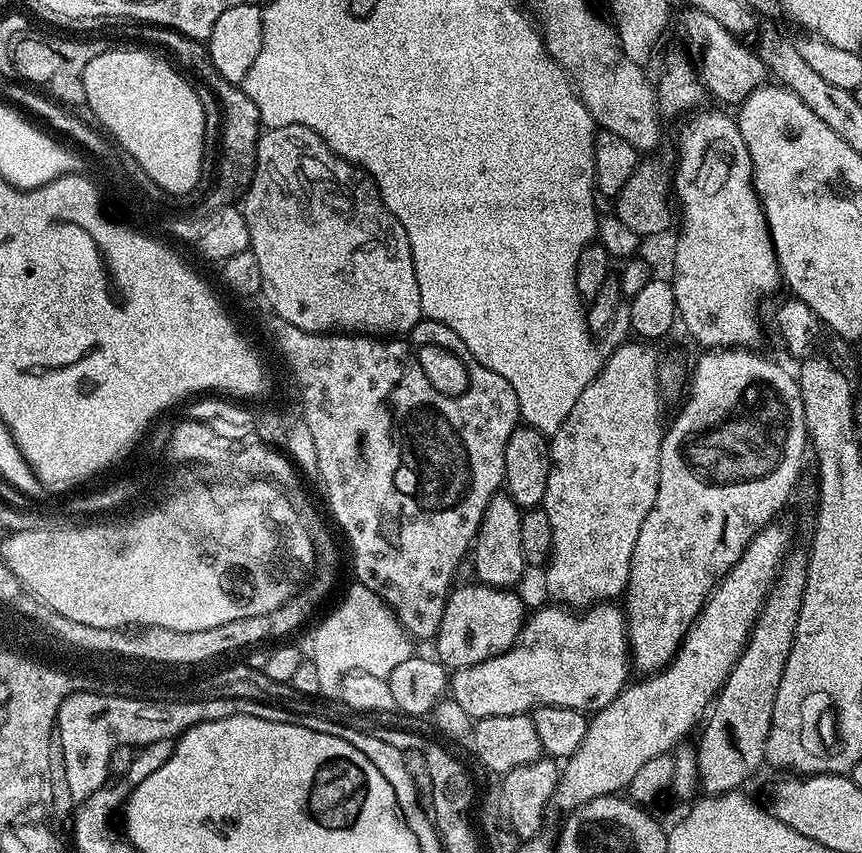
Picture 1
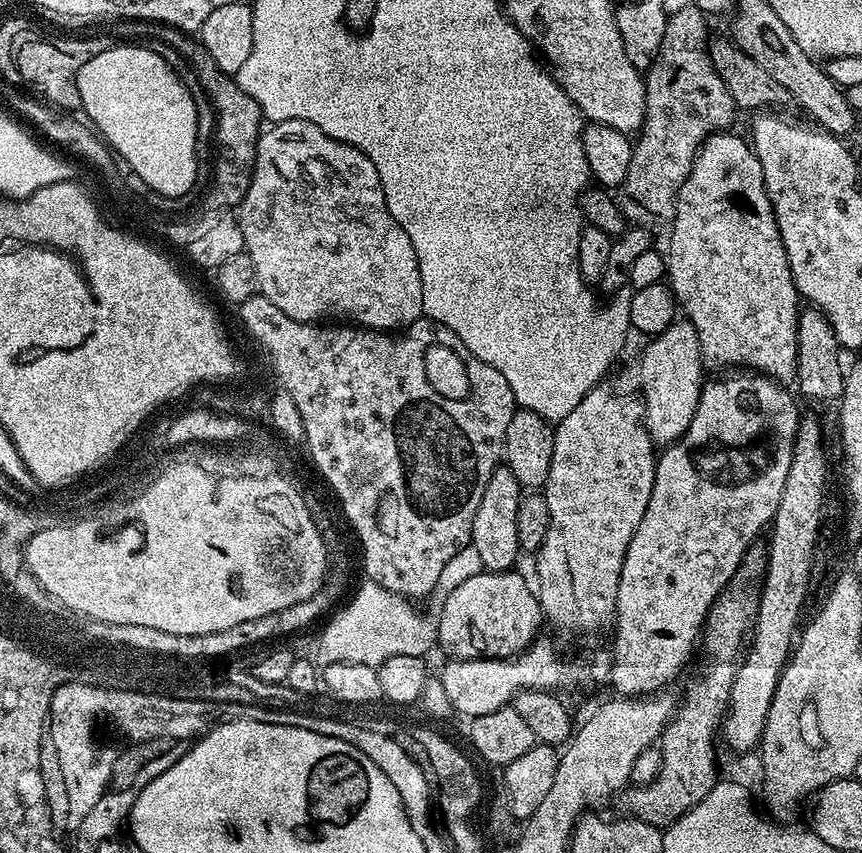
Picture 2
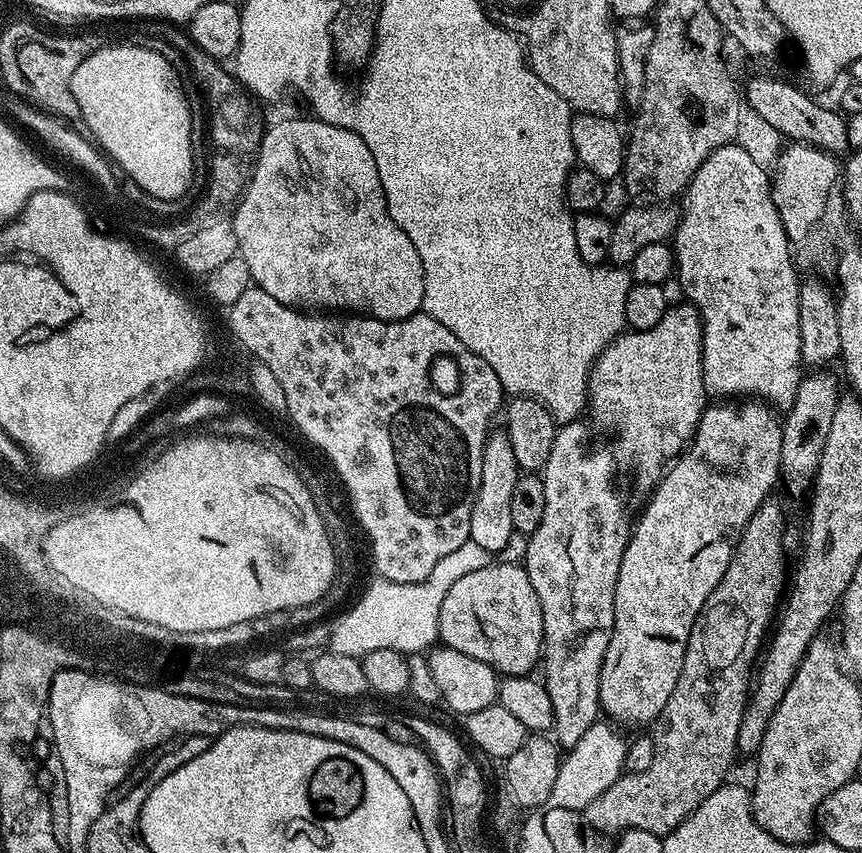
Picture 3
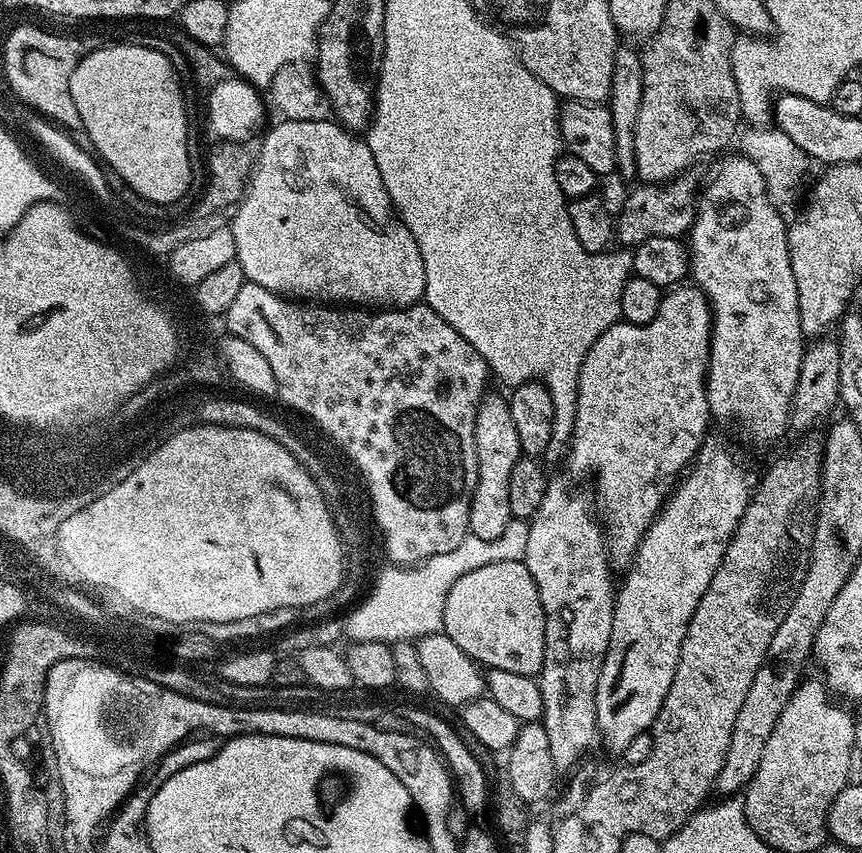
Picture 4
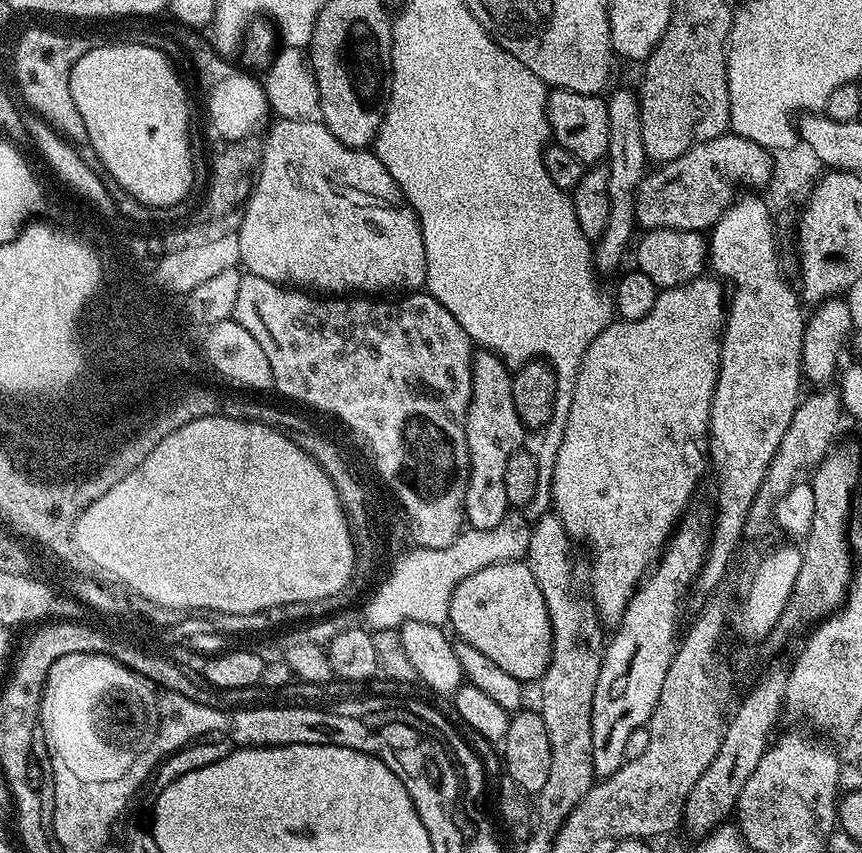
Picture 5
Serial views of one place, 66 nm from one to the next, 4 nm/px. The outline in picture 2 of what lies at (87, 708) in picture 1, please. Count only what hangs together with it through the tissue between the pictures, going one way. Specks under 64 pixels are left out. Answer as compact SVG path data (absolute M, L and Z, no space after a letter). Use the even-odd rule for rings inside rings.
M80 683L61 684L52 695L50 744L52 740L56 760L60 763L60 772L64 775L64 788L68 791L68 820L72 826L79 826L88 817L90 810L96 808L104 793L109 791L112 759L116 756L116 743L119 740L129 740L132 744L160 744L163 740L168 740L167 743L171 746L187 749L211 728L224 723L221 716L212 716L212 712L208 712L208 708L214 706L214 701L186 700L173 698L168 694L125 691Z

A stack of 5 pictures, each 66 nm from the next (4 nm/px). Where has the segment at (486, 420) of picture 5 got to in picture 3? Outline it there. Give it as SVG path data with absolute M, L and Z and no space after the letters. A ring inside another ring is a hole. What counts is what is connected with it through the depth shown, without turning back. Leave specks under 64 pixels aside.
M493 431L484 444L482 456L482 486L478 486L478 498L474 502L474 510L470 510L469 540L478 542L482 550L493 554L503 553L504 548L514 535L514 517L510 515L510 501L514 499L514 486L518 486L518 478L522 474L518 462L514 459L514 450L510 450L510 442L503 431Z

